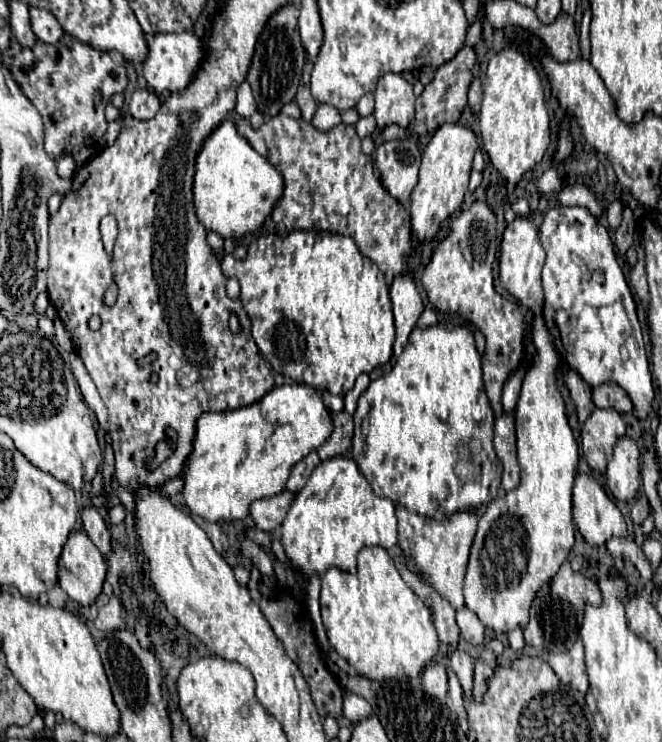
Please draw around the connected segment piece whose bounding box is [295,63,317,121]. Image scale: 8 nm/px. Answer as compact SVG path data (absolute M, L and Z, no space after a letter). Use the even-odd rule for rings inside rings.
M307 63L305 69L303 69L303 77L301 77L301 83L299 83L299 89L297 89L297 97L295 97L295 101L301 109L301 117L305 121L311 121L311 117L317 109L317 103L313 101L311 91L309 91L309 75L311 75L311 63Z

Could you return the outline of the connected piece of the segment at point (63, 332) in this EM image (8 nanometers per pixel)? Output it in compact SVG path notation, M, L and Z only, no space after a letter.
M55 319L55 341L57 341L57 345L59 345L61 349L73 351L71 337L69 337L69 333L67 333L67 329L65 329L65 325L63 325L61 319Z

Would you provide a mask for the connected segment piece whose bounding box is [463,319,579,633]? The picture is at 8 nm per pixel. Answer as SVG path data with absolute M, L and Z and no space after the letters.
M541 319L533 323L533 343L537 355L533 359L531 369L525 375L521 395L515 409L517 421L517 459L521 470L520 484L516 489L509 491L503 499L491 501L483 515L479 517L479 529L471 547L469 567L465 575L463 595L465 605L477 613L479 621L493 629L495 633L509 633L517 627L525 627L529 623L529 609L537 589L549 583L559 567L569 557L569 551L575 543L575 527L573 527L572 489L577 475L577 441L571 433L571 427L565 417L565 405L561 393L557 389L557 365L559 355L551 341L551 335Z

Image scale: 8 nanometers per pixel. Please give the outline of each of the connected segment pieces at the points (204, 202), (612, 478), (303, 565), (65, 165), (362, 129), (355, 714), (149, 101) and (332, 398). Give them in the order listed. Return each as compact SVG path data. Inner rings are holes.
M223 119L213 133L205 139L201 151L197 153L195 161L195 179L193 179L193 203L199 221L207 231L219 233L223 239L241 237L247 233L257 231L265 217L271 213L277 197L283 191L283 177L281 173L265 159L261 157L235 129L235 123L231 119Z
M621 437L621 441L617 441L613 449L613 455L605 471L609 491L617 501L631 503L635 499L641 487L639 467L641 467L641 455L635 441L631 437Z
M349 455L325 459L311 473L307 485L295 495L295 501L281 525L281 543L287 557L305 573L323 575L329 567L357 571L357 553L363 547L397 547L397 505L373 493L357 463Z
M65 155L63 159L59 159L59 163L57 163L57 173L59 173L61 177L71 179L76 171L77 165L75 165L75 161L73 161L71 155Z
M369 115L369 117L361 117L359 123L355 125L355 129L357 129L357 135L359 135L361 139L367 137L367 135L371 135L371 133L375 131L375 117L373 117L373 115Z
M345 691L345 695L343 695L343 715L353 725L357 725L357 721L361 721L361 717L369 717L369 713L373 713L371 705L363 697Z
M139 89L133 93L131 97L131 105L129 105L129 111L135 119L139 121L147 121L147 119L153 119L155 113L159 111L161 103L159 103L159 97L153 93L153 91L147 91L147 89Z
M323 393L323 399L325 399L325 405L331 413L341 413L343 411L343 397L337 397L333 393Z

